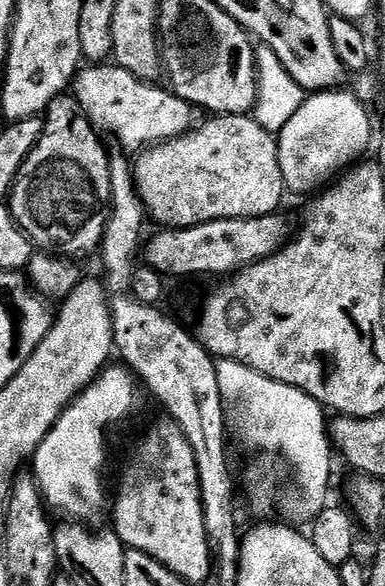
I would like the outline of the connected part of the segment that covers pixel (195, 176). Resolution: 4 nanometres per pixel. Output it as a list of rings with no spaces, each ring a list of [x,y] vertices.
[[[222,114],[209,117],[209,122],[197,125],[195,128],[182,135],[181,138],[171,138],[168,142],[159,143],[151,148],[145,149],[135,159],[134,173],[136,176],[136,191],[144,205],[144,213],[149,219],[157,222],[160,228],[179,228],[182,226],[193,226],[194,224],[206,224],[210,220],[234,220],[235,218],[257,218],[267,214],[275,214],[281,209],[280,201],[286,198],[284,181],[282,180],[282,168],[278,160],[280,151],[277,139],[262,124],[256,122],[255,117],[248,114]]]

